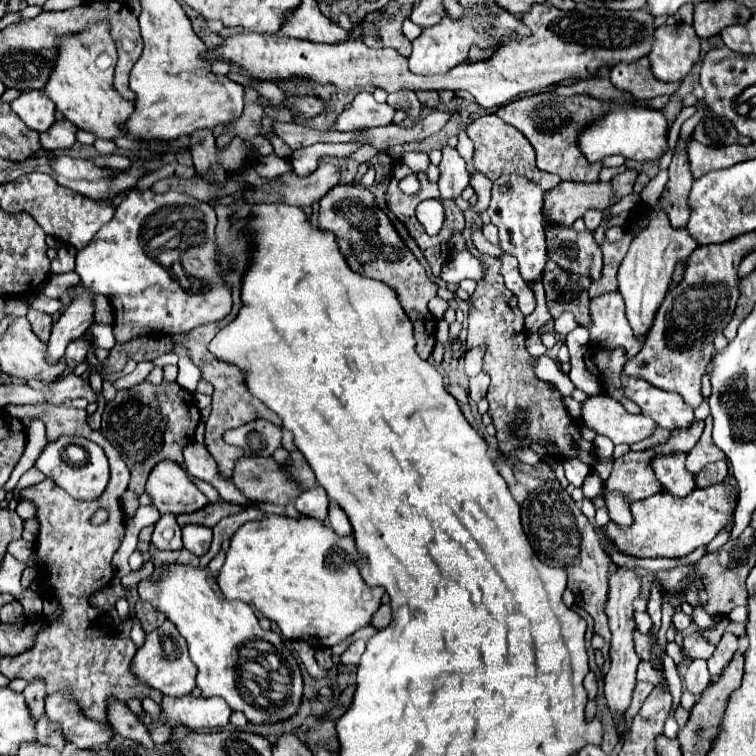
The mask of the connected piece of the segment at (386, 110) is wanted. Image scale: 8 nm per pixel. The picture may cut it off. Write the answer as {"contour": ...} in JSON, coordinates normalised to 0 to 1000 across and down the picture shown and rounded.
{"contour":[[[476,120],[468,128],[466,142],[450,149],[439,171],[466,173],[466,171],[479,171],[479,168],[508,168],[519,163],[519,155],[521,155],[521,142],[503,139],[492,128],[492,123]]]}

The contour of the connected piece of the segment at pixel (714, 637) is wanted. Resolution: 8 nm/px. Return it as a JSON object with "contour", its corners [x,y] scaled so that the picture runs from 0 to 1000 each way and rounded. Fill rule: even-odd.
{"contour":[[[958,816],[958,819],[944,829],[944,832],[937,832],[934,837],[926,837],[926,840],[929,840],[937,851],[947,853],[947,851],[955,845],[955,837],[960,835],[960,829],[963,829],[963,827],[966,827],[966,819],[963,819],[963,816]]]}

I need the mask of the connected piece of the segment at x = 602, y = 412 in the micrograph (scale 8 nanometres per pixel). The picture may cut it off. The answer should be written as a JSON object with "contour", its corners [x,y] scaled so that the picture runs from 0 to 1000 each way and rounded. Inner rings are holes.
{"contour":[[[786,522],[770,530],[770,560],[791,575],[810,581],[812,589],[836,589],[860,578],[868,567],[868,560],[862,560],[862,554],[831,546],[817,530],[804,522]]]}

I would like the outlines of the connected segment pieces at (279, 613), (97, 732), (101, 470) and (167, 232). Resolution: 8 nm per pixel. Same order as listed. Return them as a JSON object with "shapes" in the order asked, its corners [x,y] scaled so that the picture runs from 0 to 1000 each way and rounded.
{"shapes":[[[[349,681],[344,689],[328,689],[323,692],[304,713],[304,724],[299,729],[299,742],[296,742],[296,750],[291,753],[291,761],[288,761],[288,774],[296,784],[296,790],[302,795],[323,795],[333,803],[339,803],[349,816],[354,816],[357,821],[362,821],[370,832],[370,837],[378,843],[378,845],[399,845],[405,851],[410,851],[413,856],[439,856],[450,848],[458,848],[460,843],[466,843],[474,832],[489,827],[492,821],[492,813],[500,808],[503,803],[503,790],[508,787],[508,779],[505,776],[489,776],[481,771],[481,766],[476,763],[474,758],[474,750],[471,750],[471,742],[474,742],[474,731],[471,731],[471,721],[468,721],[468,710],[466,708],[458,708],[458,710],[447,710],[437,697],[431,697],[426,689],[421,687],[410,687],[410,684],[402,684],[402,687],[384,687],[378,681]]],[[[66,919],[61,925],[61,948],[69,956],[79,956],[87,983],[101,985],[103,991],[122,991],[127,985],[148,978],[148,962],[111,951],[101,930],[90,930],[85,919]]],[[[82,575],[71,586],[63,586],[56,602],[48,607],[48,618],[71,639],[77,639],[90,655],[106,663],[119,663],[130,660],[143,639],[143,607],[127,586],[101,578],[101,575]]],[[[167,255],[148,292],[103,332],[98,353],[114,382],[143,393],[148,401],[153,451],[198,440],[246,440],[304,414],[307,393],[294,377],[286,351],[283,300],[283,276],[243,255]]]]}

